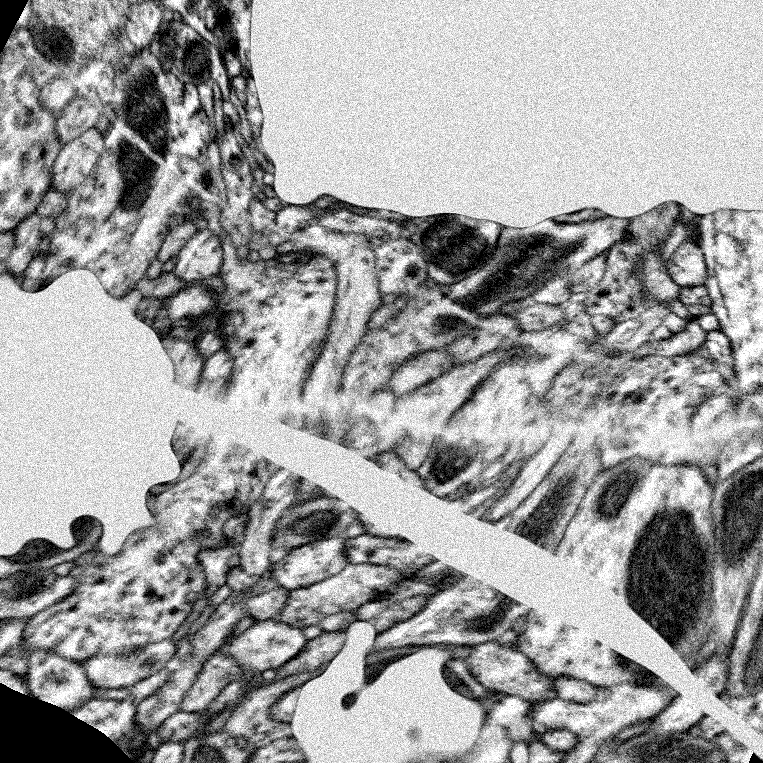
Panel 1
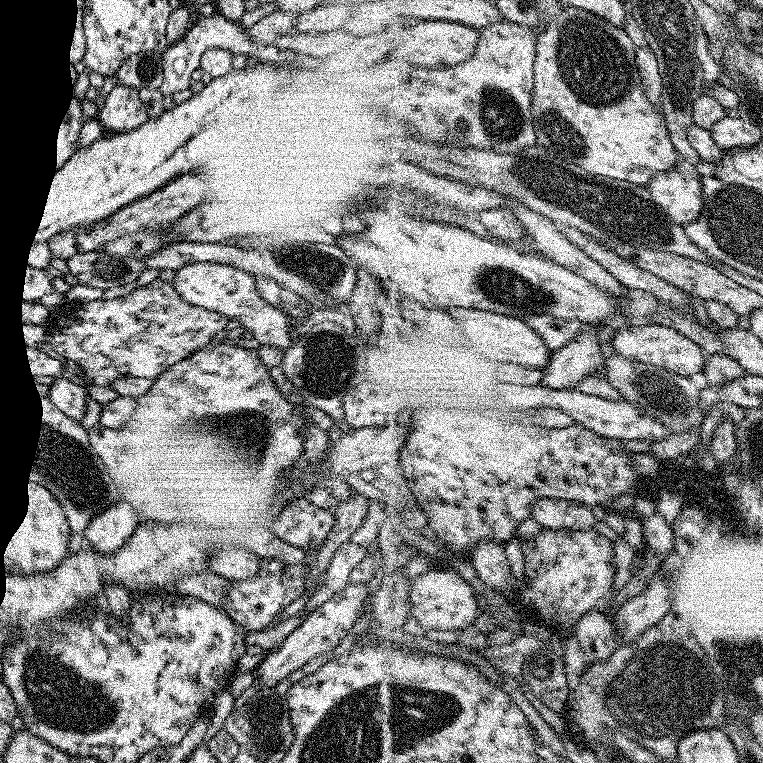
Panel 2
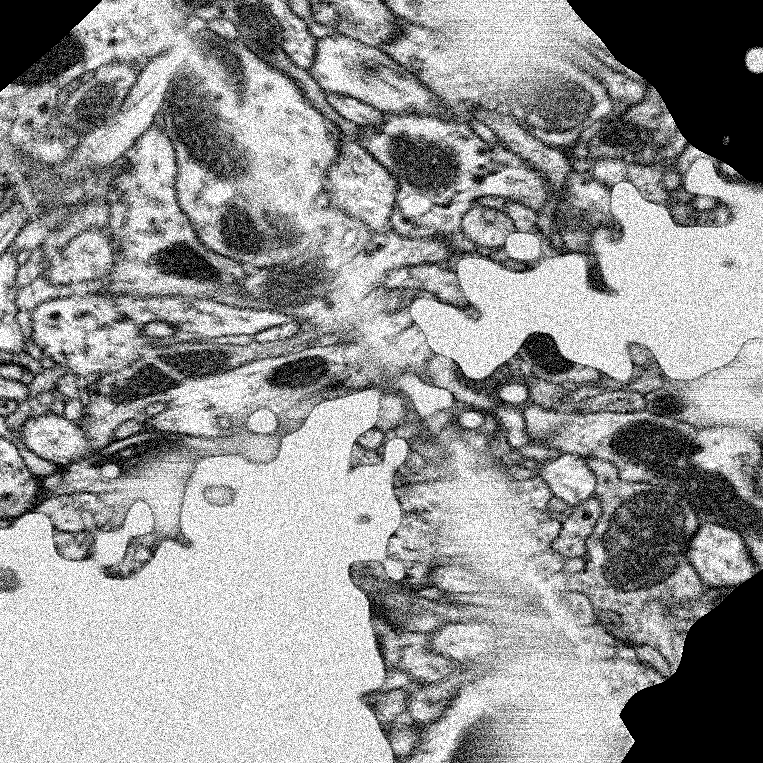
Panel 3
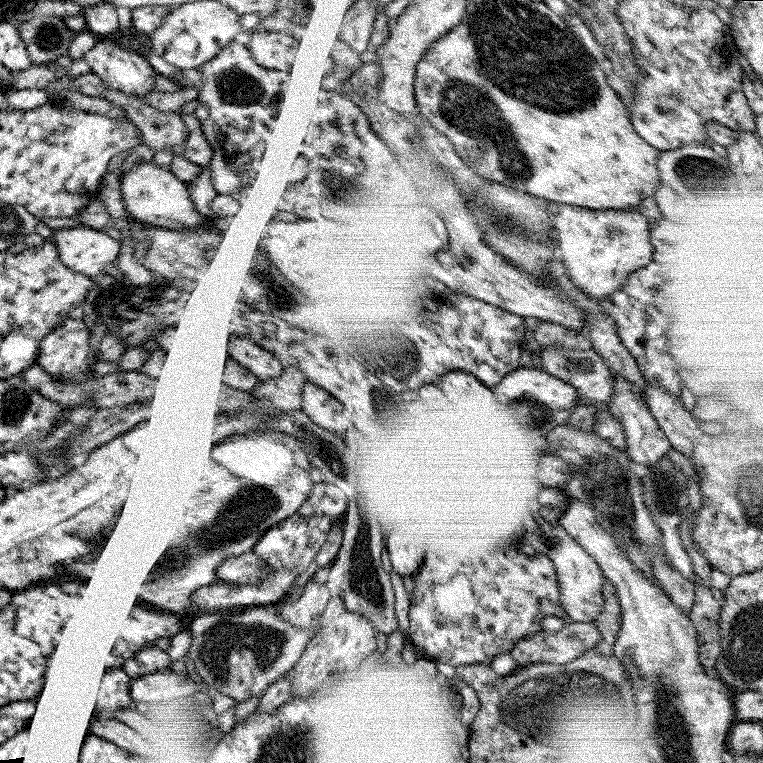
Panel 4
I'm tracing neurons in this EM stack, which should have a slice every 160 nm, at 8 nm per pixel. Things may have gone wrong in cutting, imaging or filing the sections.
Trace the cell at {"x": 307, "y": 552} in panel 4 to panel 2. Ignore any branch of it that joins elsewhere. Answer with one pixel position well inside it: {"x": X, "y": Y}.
{"x": 300, "y": 523}

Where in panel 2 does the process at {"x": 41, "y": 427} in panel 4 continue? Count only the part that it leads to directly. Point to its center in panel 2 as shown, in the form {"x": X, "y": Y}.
{"x": 116, "y": 412}

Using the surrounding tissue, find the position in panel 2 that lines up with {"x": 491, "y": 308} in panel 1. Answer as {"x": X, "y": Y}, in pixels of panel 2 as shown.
{"x": 375, "y": 312}

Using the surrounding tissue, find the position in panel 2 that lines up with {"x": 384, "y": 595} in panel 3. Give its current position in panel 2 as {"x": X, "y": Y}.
{"x": 416, "y": 525}

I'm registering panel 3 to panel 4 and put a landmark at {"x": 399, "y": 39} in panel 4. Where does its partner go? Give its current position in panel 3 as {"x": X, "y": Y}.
{"x": 143, "y": 193}

